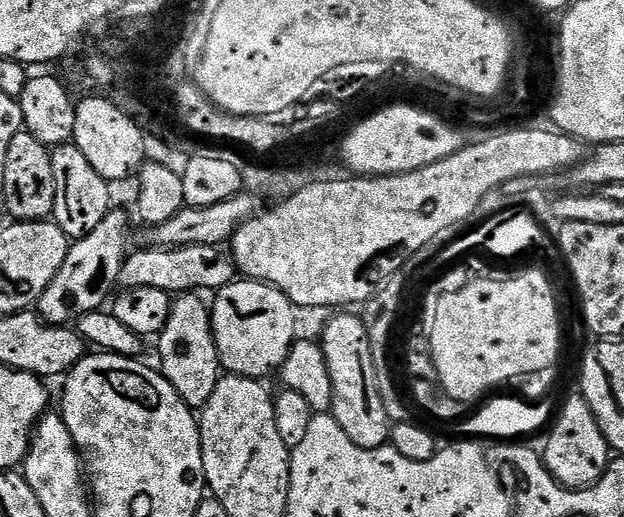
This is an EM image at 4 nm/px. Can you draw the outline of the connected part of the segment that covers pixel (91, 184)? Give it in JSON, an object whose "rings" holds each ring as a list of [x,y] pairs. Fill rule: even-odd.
{"rings":[[[75,142],[57,144],[51,149],[51,153],[56,183],[56,201],[52,211],[54,223],[73,241],[78,241],[90,234],[90,230],[94,230],[94,226],[98,226],[98,222],[102,222],[102,218],[106,218],[113,207],[112,192],[108,189],[111,187],[109,181],[104,180],[102,174],[94,170],[94,166],[90,166],[86,154],[78,150]]]}

